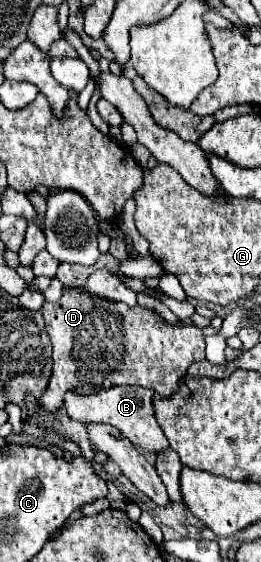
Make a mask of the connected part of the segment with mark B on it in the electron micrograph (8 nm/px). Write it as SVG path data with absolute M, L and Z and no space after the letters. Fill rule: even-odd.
M112 387L98 391L94 395L76 395L76 391L68 391L64 395L64 407L68 415L80 423L108 423L120 429L122 435L126 435L136 447L144 451L158 453L168 447L168 439L158 425L154 413L152 413L152 389L144 387Z

